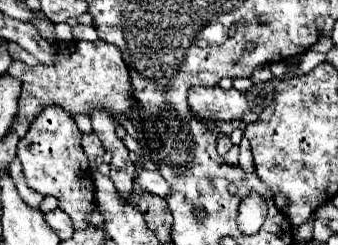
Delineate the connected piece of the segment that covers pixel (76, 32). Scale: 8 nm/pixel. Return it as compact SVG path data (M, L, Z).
M78 24L78 26L72 28L72 36L74 36L76 42L82 42L82 40L94 42L94 40L98 40L98 32L96 32L94 26L80 26Z

